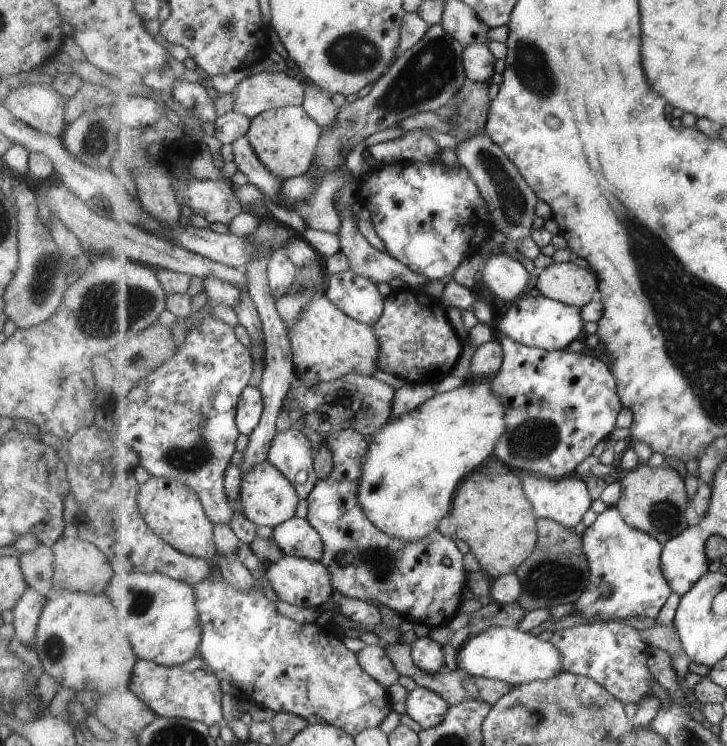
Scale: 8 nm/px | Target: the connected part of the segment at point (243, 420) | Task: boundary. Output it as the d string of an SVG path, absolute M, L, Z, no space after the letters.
M249 385L241 394L241 401L237 408L237 423L241 434L250 436L255 431L255 428L261 423L264 407L260 388Z

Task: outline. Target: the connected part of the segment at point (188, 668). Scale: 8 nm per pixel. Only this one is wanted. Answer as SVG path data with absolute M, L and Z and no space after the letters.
M199 655L186 664L175 667L165 667L146 659L139 659L134 669L130 690L160 717L188 719L207 724L209 727L218 725L223 720L223 704L221 704L221 700L223 700L225 694L224 690L221 689L217 674Z

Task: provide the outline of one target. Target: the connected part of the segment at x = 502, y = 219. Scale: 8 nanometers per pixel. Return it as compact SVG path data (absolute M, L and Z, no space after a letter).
M487 134L473 136L465 140L463 144L457 144L455 149L458 162L469 176L477 182L481 196L489 202L489 212L493 214L493 220L497 224L497 230L505 232L505 236L511 241L532 236L533 220L536 217L537 206L540 200L533 188L529 186L528 180L520 174L519 168L507 157L504 150L493 142L492 137Z

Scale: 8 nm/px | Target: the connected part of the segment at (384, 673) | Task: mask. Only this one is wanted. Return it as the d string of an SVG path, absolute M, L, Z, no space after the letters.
M367 645L355 654L359 658L361 668L382 686L388 688L401 678L386 648L381 648L378 645Z

